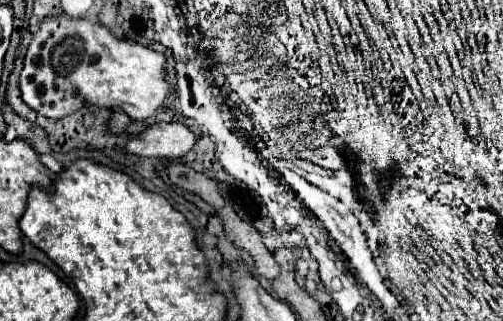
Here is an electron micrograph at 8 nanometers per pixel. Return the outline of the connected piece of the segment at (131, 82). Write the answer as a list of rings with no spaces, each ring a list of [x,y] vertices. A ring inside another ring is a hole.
[[[58,17],[58,19],[46,19],[40,31],[34,35],[26,51],[24,67],[20,73],[20,91],[28,107],[32,107],[34,111],[50,119],[66,117],[68,113],[74,113],[80,107],[98,105],[98,107],[122,109],[134,121],[138,119],[144,121],[144,119],[150,119],[166,103],[170,83],[166,75],[164,53],[158,53],[150,47],[142,47],[138,43],[116,39],[104,25],[94,25],[86,19]]]

